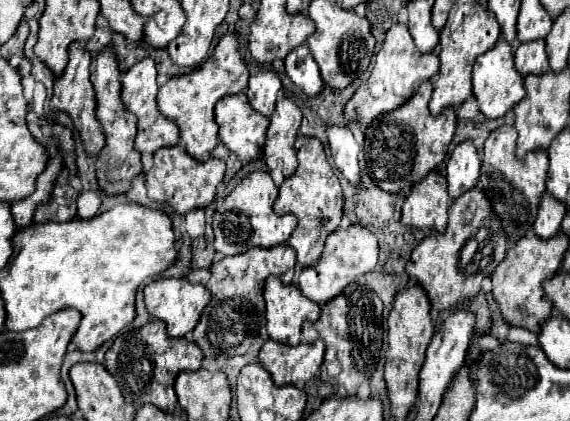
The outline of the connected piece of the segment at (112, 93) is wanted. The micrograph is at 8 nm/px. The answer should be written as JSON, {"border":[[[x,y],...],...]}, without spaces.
{"border":[[[105,48],[93,62],[91,62],[91,84],[95,88],[97,96],[97,120],[105,132],[105,148],[99,152],[97,158],[97,182],[99,188],[107,196],[125,194],[131,188],[131,182],[143,174],[141,154],[133,148],[133,140],[137,134],[137,118],[123,106],[121,102],[121,80],[119,80],[119,68],[117,58],[111,48]]]}

